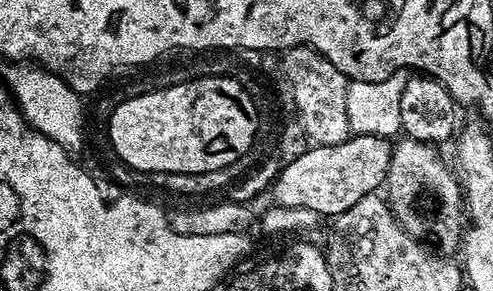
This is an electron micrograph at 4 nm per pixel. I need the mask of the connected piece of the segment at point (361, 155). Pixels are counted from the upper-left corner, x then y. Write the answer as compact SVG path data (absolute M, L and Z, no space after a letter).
M358 133L349 135L342 141L323 144L316 145L305 153L304 150L297 152L296 156L281 169L275 181L272 182L270 190L270 197L273 197L276 205L309 209L319 213L321 218L331 219L337 217L342 211L354 207L358 199L377 192L387 182L393 147L393 142L389 138L379 137L373 133Z

